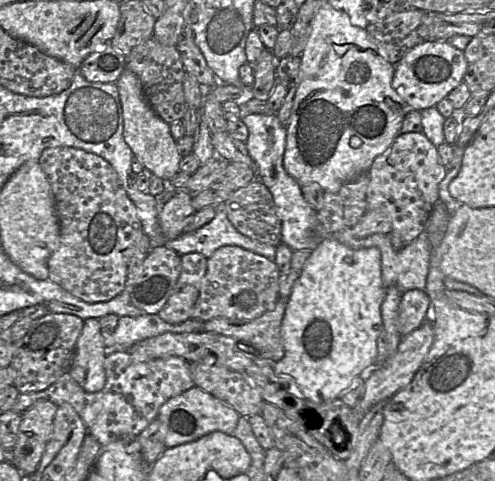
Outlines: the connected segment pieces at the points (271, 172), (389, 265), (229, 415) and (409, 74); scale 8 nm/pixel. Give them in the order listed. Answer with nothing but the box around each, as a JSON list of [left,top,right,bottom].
[[241,113,321,251],[334,229,430,293],[157,386,240,448],[392,41,467,111]]

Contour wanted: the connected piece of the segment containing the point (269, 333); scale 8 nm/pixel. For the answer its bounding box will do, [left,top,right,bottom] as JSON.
[203,299,287,361]

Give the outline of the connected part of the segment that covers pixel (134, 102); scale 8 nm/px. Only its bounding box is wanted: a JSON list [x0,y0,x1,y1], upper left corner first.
[116,69,181,181]

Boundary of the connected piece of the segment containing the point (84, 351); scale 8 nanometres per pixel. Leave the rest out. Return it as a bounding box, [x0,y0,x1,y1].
[68,320,106,392]

